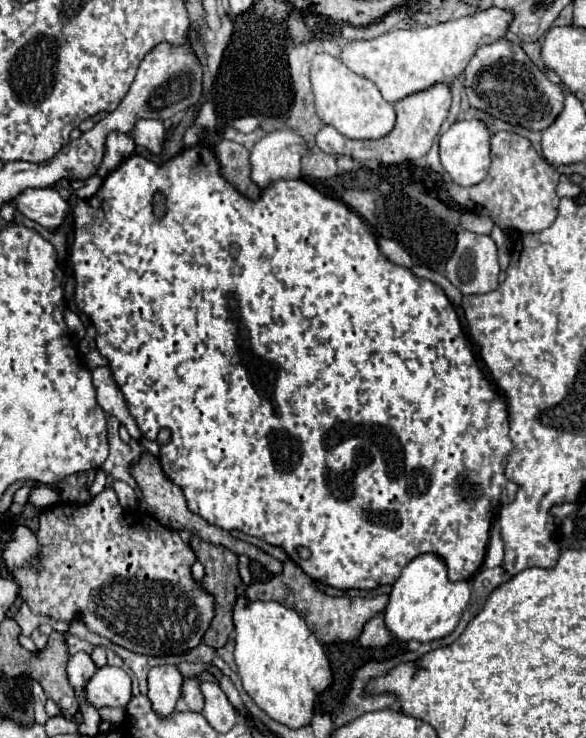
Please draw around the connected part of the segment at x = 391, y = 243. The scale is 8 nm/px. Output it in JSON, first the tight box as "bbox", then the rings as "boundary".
{"bbox":[377,238,411,268],"boundary":[[[379,238],[377,240],[379,244],[379,250],[393,262],[393,264],[399,264],[399,266],[405,266],[405,268],[411,268],[411,256],[395,242],[395,240],[389,240],[389,238]]]}

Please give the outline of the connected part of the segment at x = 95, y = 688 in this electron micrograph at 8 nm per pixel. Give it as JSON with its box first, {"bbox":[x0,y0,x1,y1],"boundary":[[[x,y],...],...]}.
{"bbox":[87,666,131,708],"boundary":[[[103,666],[87,682],[87,700],[95,708],[127,706],[131,696],[131,678],[123,668]]]}

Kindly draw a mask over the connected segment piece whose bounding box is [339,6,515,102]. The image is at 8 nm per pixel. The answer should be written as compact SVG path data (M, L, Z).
M503 8L475 10L473 14L419 30L393 30L371 40L353 40L341 48L339 60L353 72L373 80L387 102L397 102L437 82L453 82L463 74L471 56L483 44L505 38L513 12Z

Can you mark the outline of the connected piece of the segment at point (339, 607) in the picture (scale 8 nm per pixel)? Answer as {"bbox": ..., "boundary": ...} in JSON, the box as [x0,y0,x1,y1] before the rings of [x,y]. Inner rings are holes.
{"bbox":[245,560,389,644],"boundary":[[[287,560],[283,564],[283,572],[273,576],[269,582],[251,582],[245,590],[249,600],[277,600],[287,608],[293,608],[295,612],[299,612],[299,616],[305,620],[305,624],[311,628],[311,632],[323,642],[323,644],[331,644],[335,640],[347,640],[353,642],[359,638],[363,624],[373,618],[375,614],[379,614],[385,606],[389,596],[387,594],[379,594],[373,598],[349,598],[349,596],[329,596],[325,592],[321,592],[315,582],[297,566],[297,562]]]}

